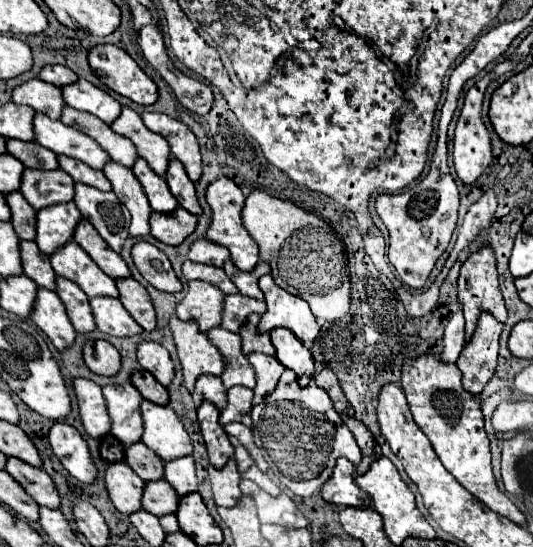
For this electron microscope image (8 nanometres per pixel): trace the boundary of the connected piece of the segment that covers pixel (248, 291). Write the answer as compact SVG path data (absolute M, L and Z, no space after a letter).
M230 259L224 263L224 271L226 275L232 279L232 283L238 287L238 291L246 297L254 297L254 299L262 299L262 291L258 287L258 279L266 273L270 273L270 265L268 263L258 263L254 271L240 271Z

